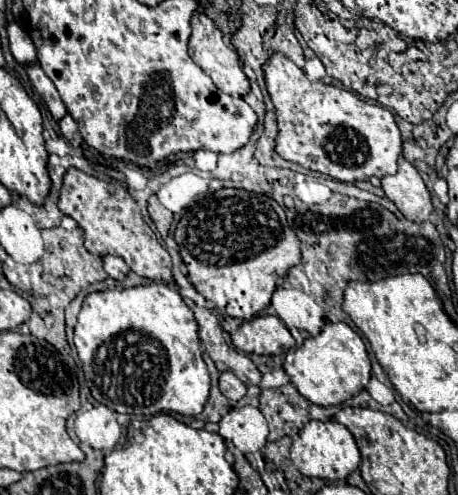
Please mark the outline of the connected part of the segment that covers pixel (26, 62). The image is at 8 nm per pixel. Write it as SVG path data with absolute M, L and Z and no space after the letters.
M11 22L7 26L7 34L9 34L13 58L21 66L33 66L33 64L37 64L37 50L35 50L35 44L33 44L29 32L21 24Z

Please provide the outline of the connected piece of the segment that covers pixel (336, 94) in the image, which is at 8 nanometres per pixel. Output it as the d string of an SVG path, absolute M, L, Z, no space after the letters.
M273 54L269 58L269 62L263 66L263 70L265 70L267 90L271 94L275 110L277 110L279 136L277 136L275 150L279 156L283 156L285 160L297 162L303 168L321 172L335 180L341 180L341 182L369 180L371 176L385 178L389 174L397 172L397 160L403 152L403 142L401 142L401 132L395 124L395 118L389 110L361 100L357 94L353 94L347 88L329 86L329 84L323 84L321 80L317 80L317 82L307 80L303 70L297 68L283 54Z

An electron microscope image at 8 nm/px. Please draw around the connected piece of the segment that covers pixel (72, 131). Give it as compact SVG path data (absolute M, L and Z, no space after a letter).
M69 114L59 122L59 126L61 126L61 134L67 138L67 142L69 142L73 148L77 148L77 146L83 144L83 138L81 138L81 134L79 134L79 130L77 130L77 122L75 122Z

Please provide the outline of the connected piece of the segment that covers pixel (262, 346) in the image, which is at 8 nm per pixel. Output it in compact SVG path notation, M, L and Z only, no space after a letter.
M257 316L243 322L231 336L233 346L241 352L275 356L285 354L295 346L291 332L277 316Z

